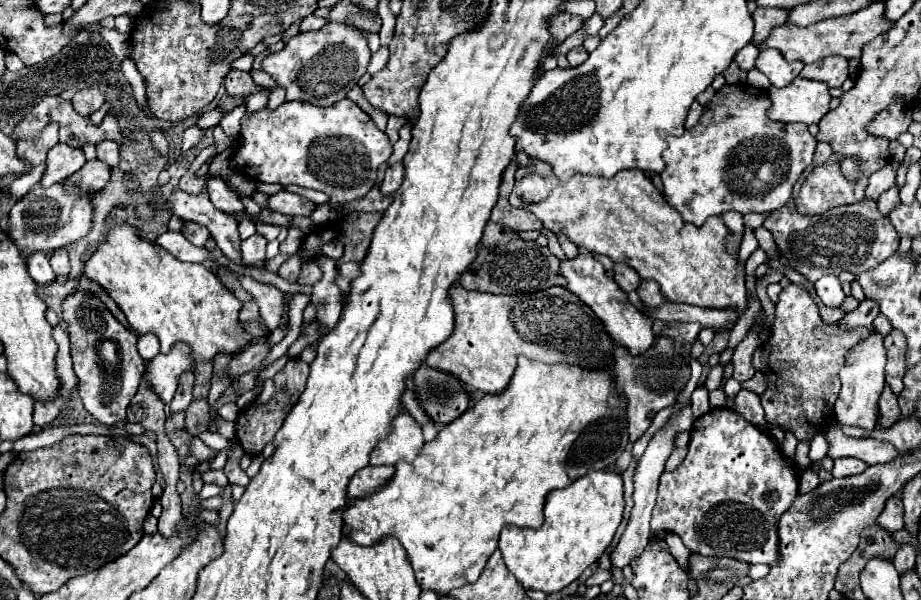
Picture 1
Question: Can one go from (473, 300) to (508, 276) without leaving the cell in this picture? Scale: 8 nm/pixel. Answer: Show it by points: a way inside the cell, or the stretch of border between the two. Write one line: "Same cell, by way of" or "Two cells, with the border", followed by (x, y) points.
Two cells, with the border (458, 281), (466, 289), (491, 294), (533, 293), (536, 291), (543, 291), (555, 286), (567, 287)

